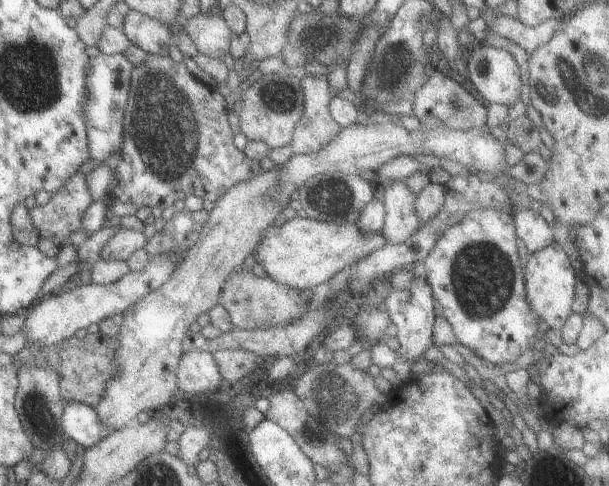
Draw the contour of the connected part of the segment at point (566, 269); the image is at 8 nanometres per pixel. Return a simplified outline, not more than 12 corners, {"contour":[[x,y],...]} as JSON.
{"contour":[[563,248],[528,255],[522,269],[536,339],[557,348],[577,278]]}

